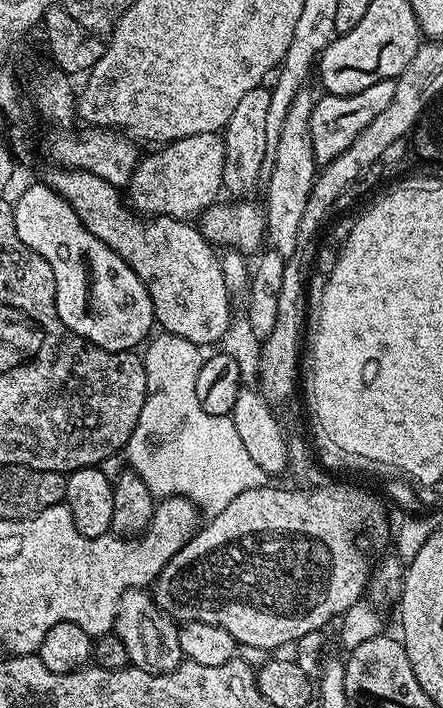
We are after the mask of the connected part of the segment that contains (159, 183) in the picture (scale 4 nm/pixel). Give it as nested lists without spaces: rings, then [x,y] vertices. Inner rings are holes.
[[[220,132],[194,134],[190,138],[165,143],[157,152],[141,159],[128,181],[127,191],[132,191],[130,204],[145,217],[173,216],[176,220],[199,217],[221,195],[224,179],[224,138]]]

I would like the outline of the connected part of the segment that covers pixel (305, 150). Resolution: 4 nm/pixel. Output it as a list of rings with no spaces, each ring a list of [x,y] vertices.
[[[311,90],[299,92],[294,96],[294,102],[286,112],[282,134],[278,136],[278,150],[276,155],[271,157],[270,171],[266,176],[266,184],[268,180],[268,202],[266,201],[265,209],[266,240],[274,251],[285,258],[292,256],[298,246],[298,229],[302,227],[302,213],[306,210],[306,198],[310,198],[310,190],[318,171],[314,146],[310,138],[310,118],[317,99],[317,93],[314,94]]]

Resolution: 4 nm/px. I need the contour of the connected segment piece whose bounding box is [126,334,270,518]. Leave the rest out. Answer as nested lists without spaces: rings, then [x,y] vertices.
[[[153,335],[147,341],[148,352],[143,353],[148,393],[142,406],[142,414],[134,426],[134,434],[130,434],[128,439],[127,467],[135,472],[138,478],[142,478],[142,482],[146,482],[153,497],[184,496],[191,500],[205,517],[211,518],[226,510],[226,506],[230,506],[230,502],[234,502],[238,494],[245,490],[265,487],[270,477],[262,470],[262,466],[258,466],[258,462],[254,462],[254,458],[250,458],[246,445],[242,443],[242,437],[238,435],[238,430],[234,430],[231,416],[208,416],[206,410],[198,406],[198,370],[206,359],[205,353],[200,353],[203,352],[201,345],[186,342],[186,338],[159,335]]]

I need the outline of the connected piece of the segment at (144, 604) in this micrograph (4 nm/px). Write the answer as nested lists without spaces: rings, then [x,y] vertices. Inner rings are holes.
[[[131,588],[123,595],[119,613],[116,615],[113,633],[123,640],[129,665],[147,673],[172,672],[183,663],[179,629],[167,613],[162,613],[155,597],[145,589]]]

